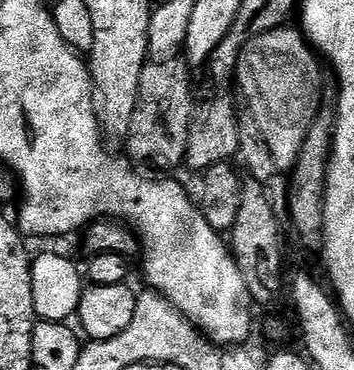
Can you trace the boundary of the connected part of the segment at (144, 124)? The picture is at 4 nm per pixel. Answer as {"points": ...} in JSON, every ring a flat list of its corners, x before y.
{"points":[[182,57,163,63,147,62,140,73,138,104,130,122,128,155,131,160,151,163,152,166,159,167,162,170,159,172,162,173,170,173,173,172,170,171,173,167,183,166,188,149,190,122,196,110,195,96,190,96,189,69,191,70,187,60]]}

